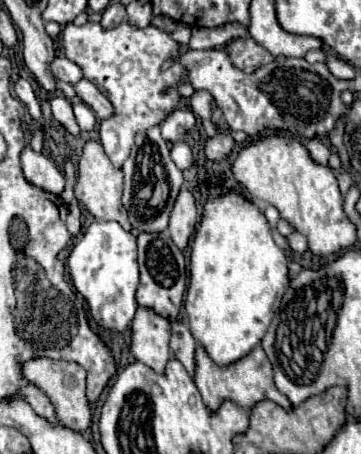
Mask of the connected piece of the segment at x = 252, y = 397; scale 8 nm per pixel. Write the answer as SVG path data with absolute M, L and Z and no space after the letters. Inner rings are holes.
M199 345L199 347L195 349L195 363L197 363L197 367L195 367L195 385L197 385L197 389L199 389L203 401L207 403L209 409L219 407L223 399L231 399L231 401L235 401L239 407L243 407L243 409L249 411L251 405L255 405L255 401L261 401L263 397L267 397L267 399L271 399L271 401L283 405L285 409L287 409L287 405L291 405L289 399L287 399L283 393L277 391L277 387L275 387L275 383L273 383L271 363L269 363L267 355L263 353L261 345L257 345L249 355L241 357L239 361L235 361L235 363L231 363L231 365L225 365L225 367L215 365L215 363L211 361L211 357L207 357L207 351Z

